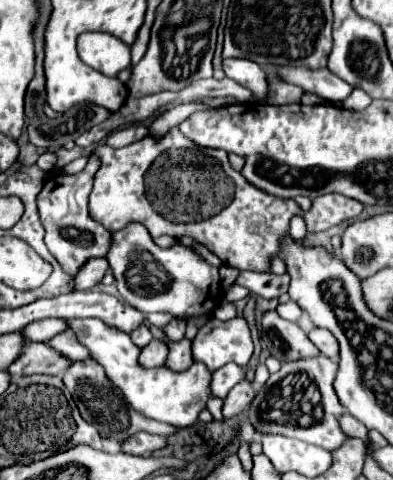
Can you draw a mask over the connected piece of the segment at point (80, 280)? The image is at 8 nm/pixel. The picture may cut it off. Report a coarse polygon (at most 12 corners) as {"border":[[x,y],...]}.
{"border":[[106,258],[88,260],[74,280],[74,290],[90,290],[108,270]]}

